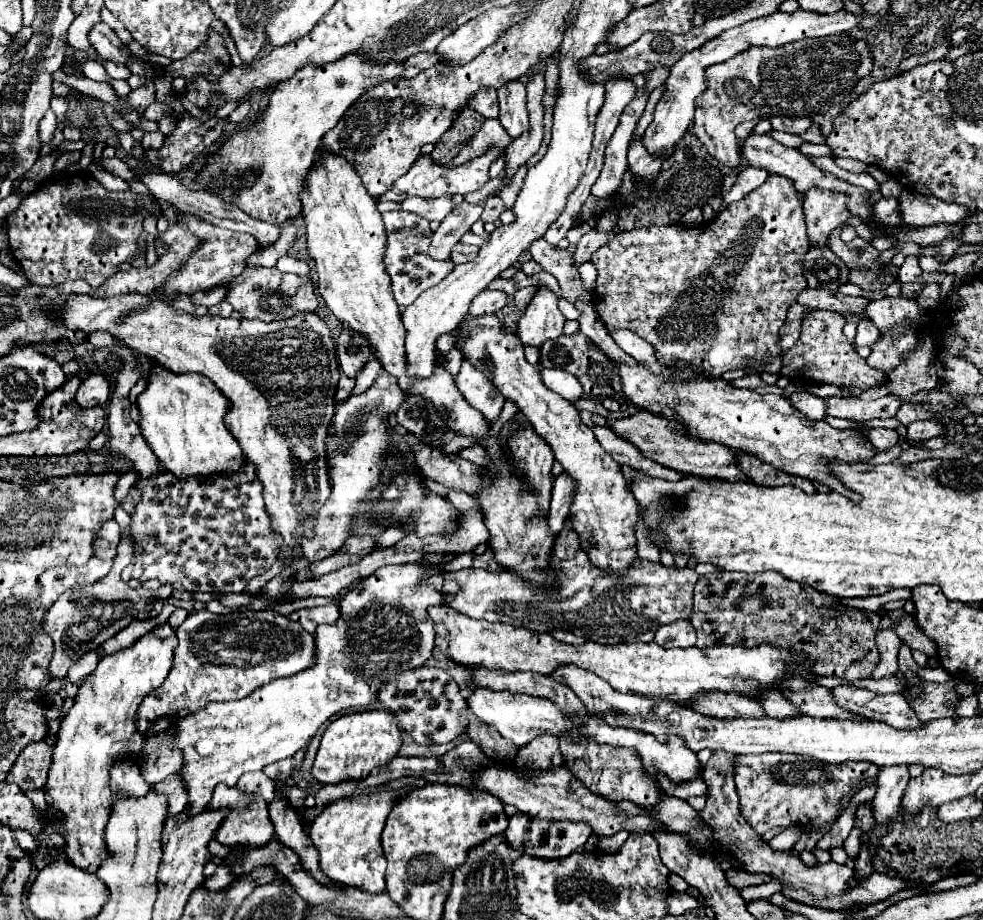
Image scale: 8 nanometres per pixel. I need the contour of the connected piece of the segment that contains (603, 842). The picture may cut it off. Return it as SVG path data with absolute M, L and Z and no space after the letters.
M619 830L613 836L599 836L599 844L597 846L599 846L599 850L613 854L613 852L617 852L623 846L627 836L629 836L629 832L625 832L625 830Z

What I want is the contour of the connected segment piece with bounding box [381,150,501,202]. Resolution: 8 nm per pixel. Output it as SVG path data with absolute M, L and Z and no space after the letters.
M491 150L487 152L485 156L481 158L475 158L475 160L469 160L463 164L463 170L461 166L457 168L445 168L445 166L439 166L433 162L433 156L431 154L421 154L415 164L409 168L409 172L401 178L395 180L393 188L389 192L385 192L381 196L381 202L385 200L393 200L393 202L403 202L405 198L411 198L411 196L421 196L421 198L439 198L439 196L445 196L445 194L467 194L467 192L473 192L473 190L479 190L481 186L485 186L489 182L489 164L501 154L501 150Z

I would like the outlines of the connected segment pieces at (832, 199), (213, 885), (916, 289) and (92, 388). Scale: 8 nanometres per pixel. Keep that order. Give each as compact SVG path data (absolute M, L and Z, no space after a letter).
M811 188L805 194L805 220L811 244L825 246L825 238L841 222L851 220L847 208L847 194L831 192L823 188Z
M217 862L217 872L203 882L203 888L213 892L213 890L223 890L227 884L229 884L229 870L225 870L225 866L221 866L221 862Z
M899 282L899 284L901 284L901 298L917 298L923 290L923 284L919 284L919 282L911 282L911 284Z
M97 372L83 380L75 400L83 408L93 408L93 406L107 404L109 396L111 396L111 380L105 374Z

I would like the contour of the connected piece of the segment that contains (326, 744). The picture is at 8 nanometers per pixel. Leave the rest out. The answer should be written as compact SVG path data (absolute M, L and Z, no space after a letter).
M389 710L351 712L329 724L325 730L315 762L313 778L321 784L339 784L343 780L363 780L373 768L381 768L397 756L401 748L401 730Z

